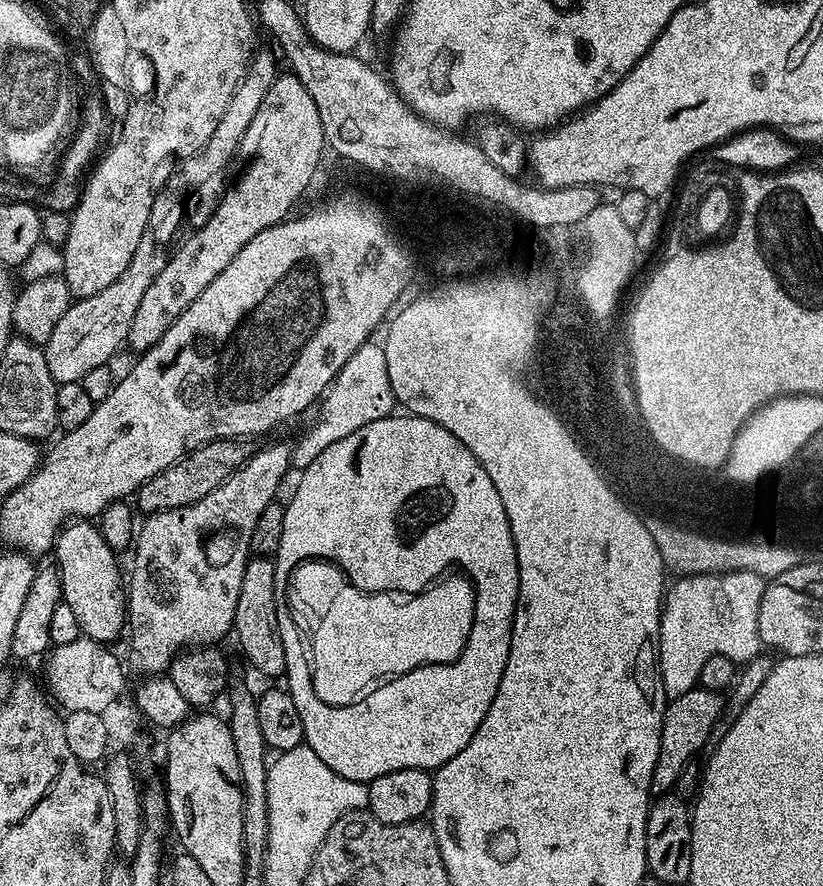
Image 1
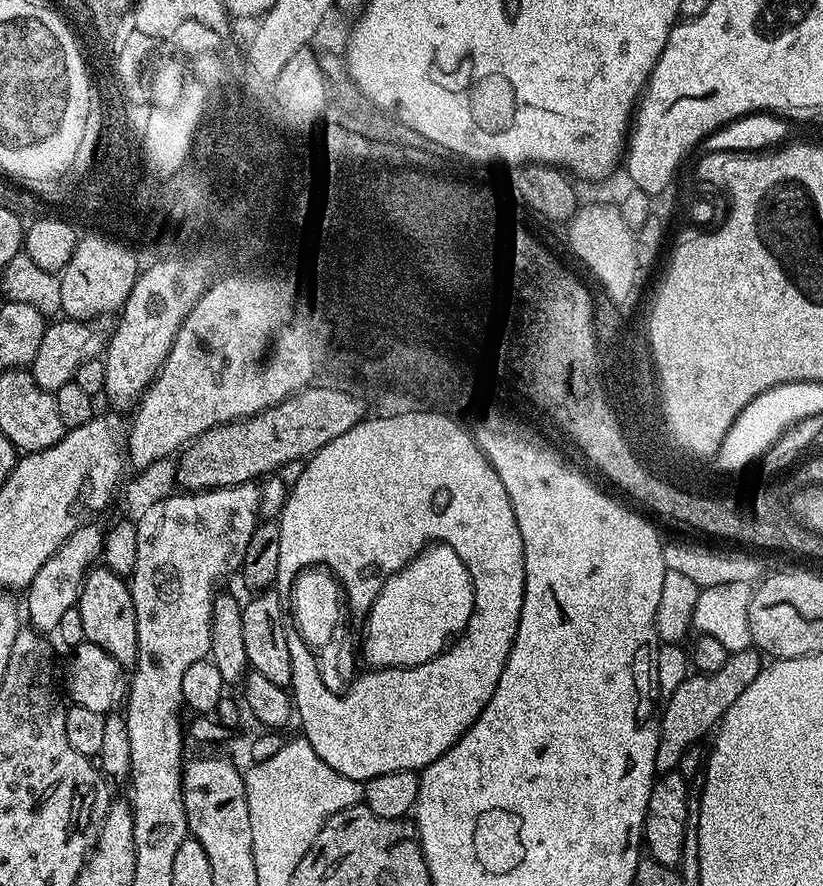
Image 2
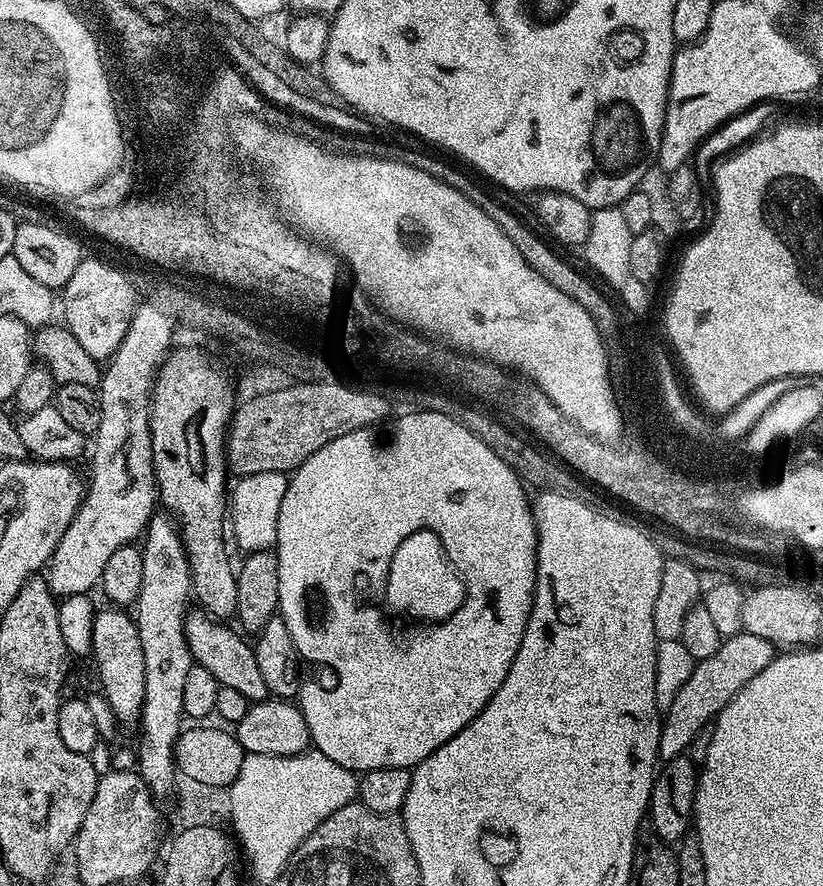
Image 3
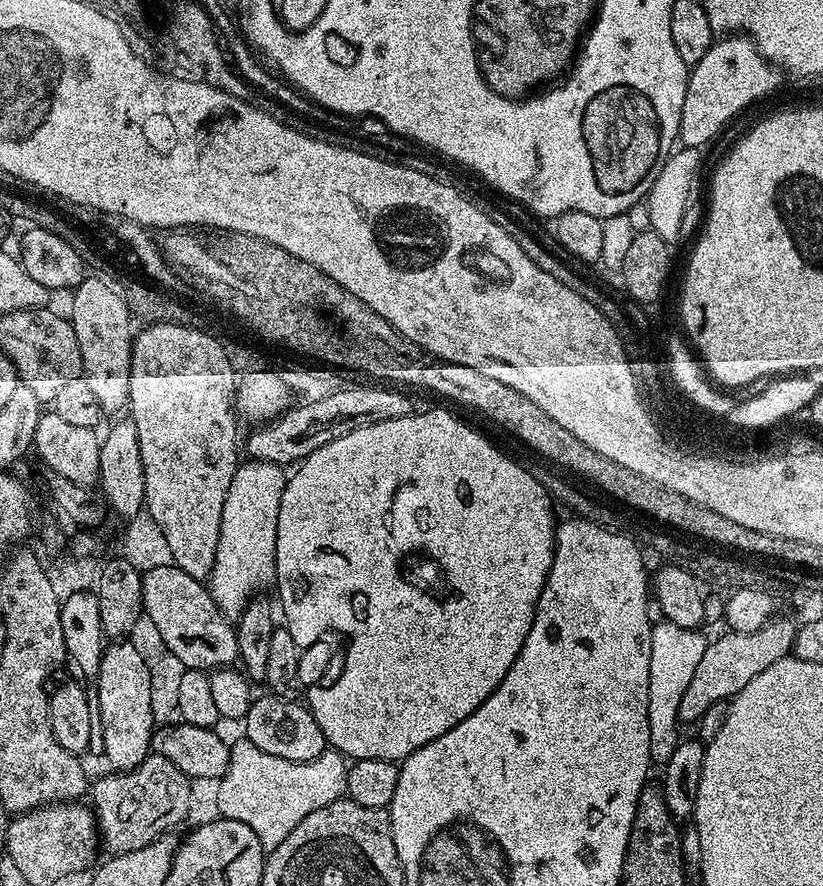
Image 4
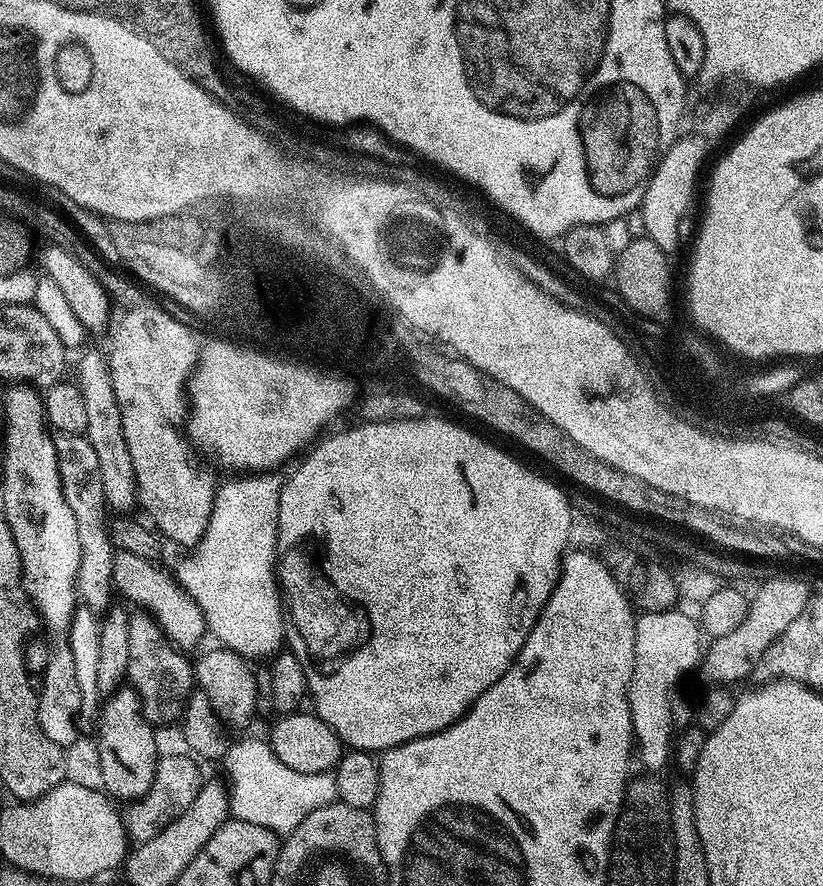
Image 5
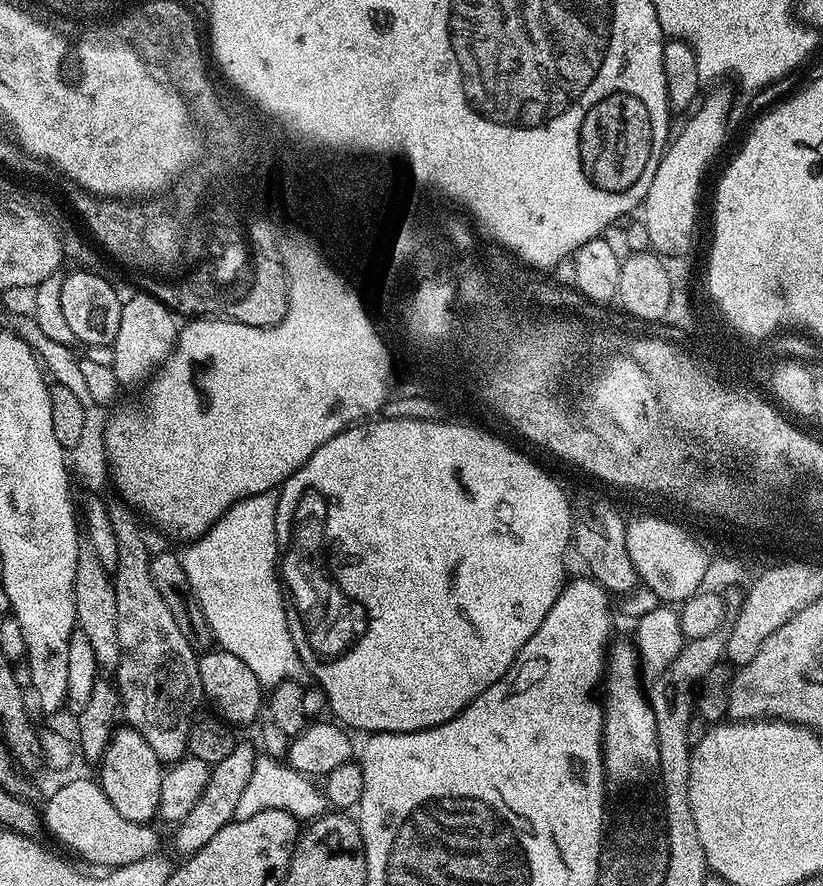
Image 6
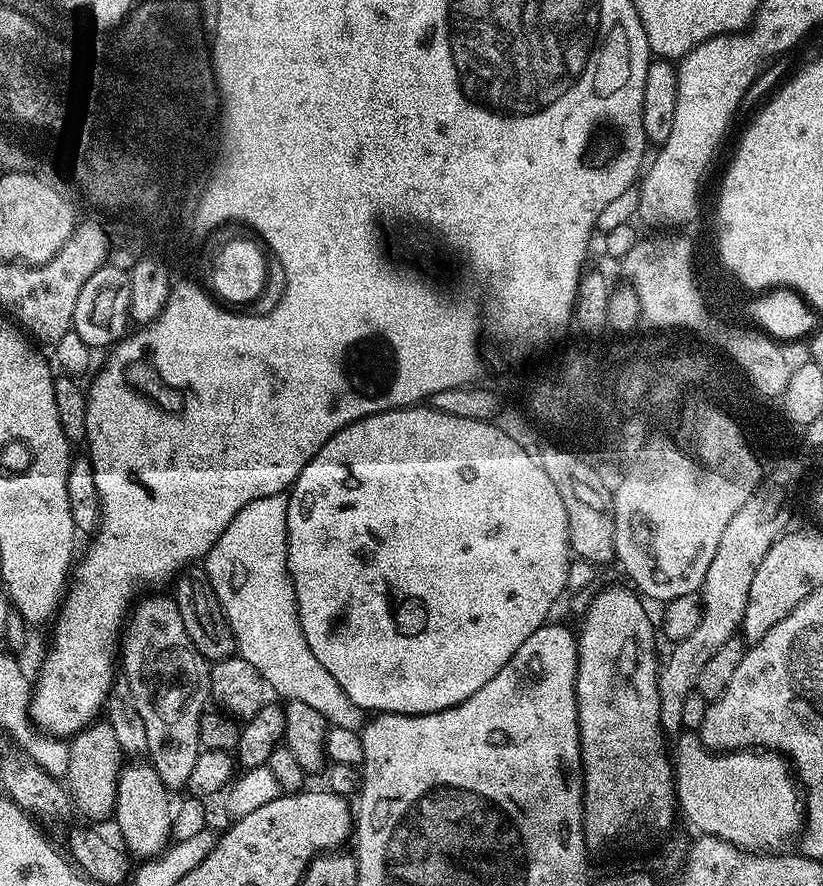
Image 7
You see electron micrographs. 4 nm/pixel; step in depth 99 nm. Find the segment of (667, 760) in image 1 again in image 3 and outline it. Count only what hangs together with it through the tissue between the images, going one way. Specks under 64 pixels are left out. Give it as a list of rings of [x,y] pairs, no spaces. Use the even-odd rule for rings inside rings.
[[[737,634],[727,637],[721,643],[720,649],[710,658],[695,661],[695,668],[686,682],[682,682],[682,688],[678,694],[674,694],[674,702],[663,713],[660,726],[660,755],[661,761],[672,760],[676,756],[685,755],[689,750],[688,743],[699,734],[700,731],[707,729],[716,719],[716,715],[724,709],[754,678],[754,674],[762,674],[766,666],[775,660],[778,655],[778,649],[775,644],[766,642],[766,638],[749,636],[747,634]]]

